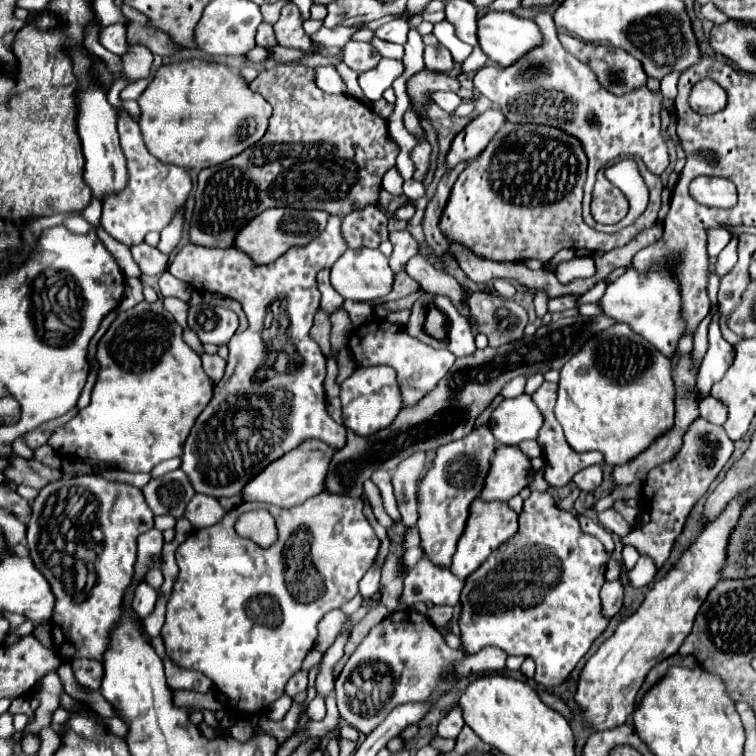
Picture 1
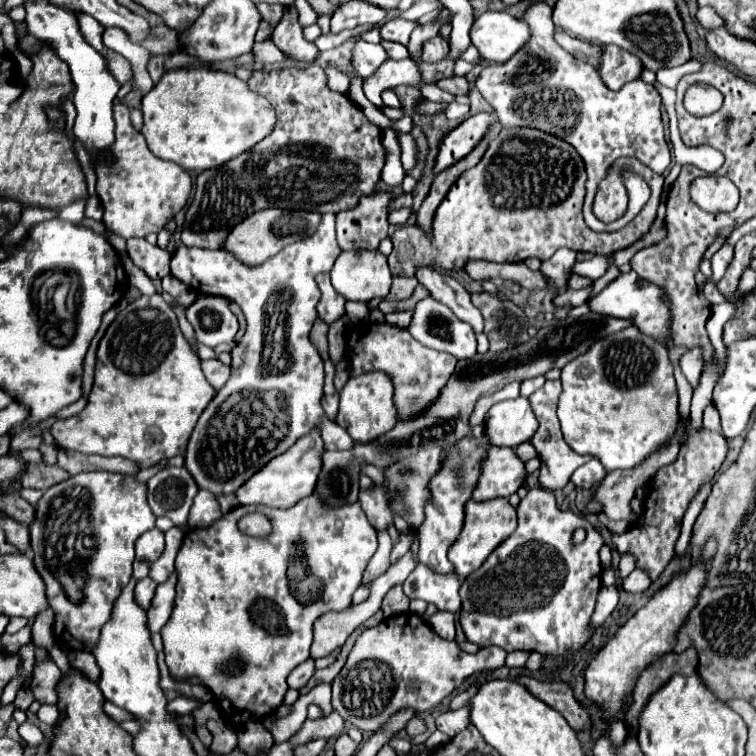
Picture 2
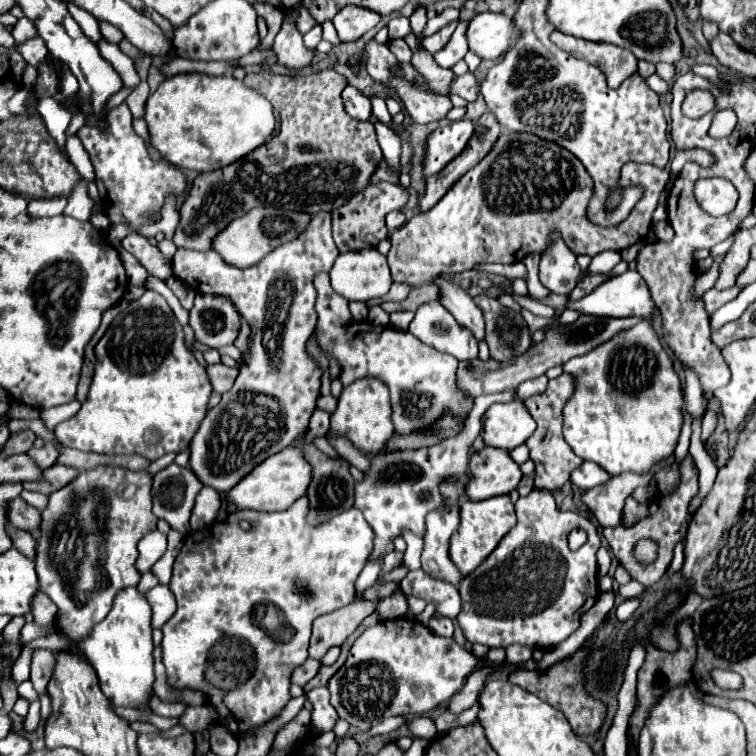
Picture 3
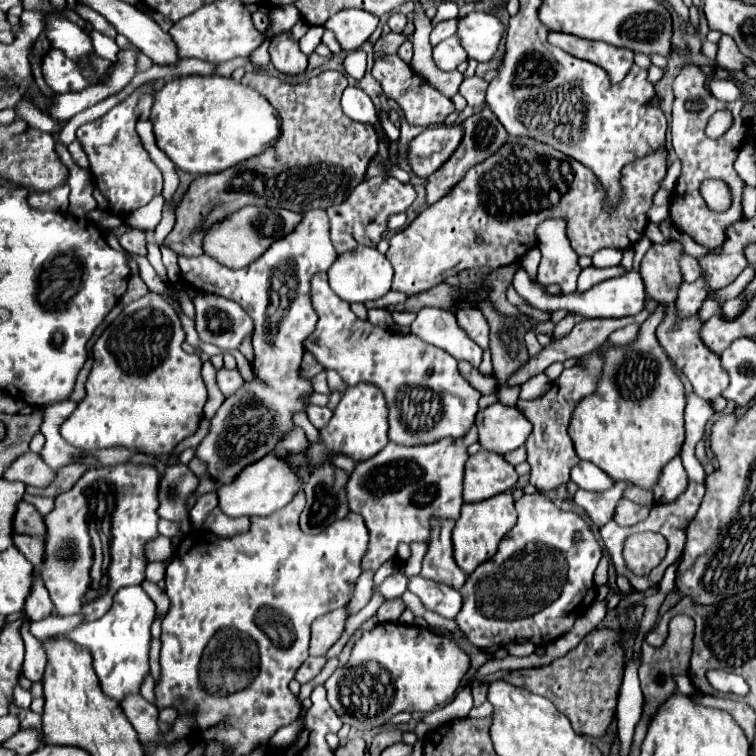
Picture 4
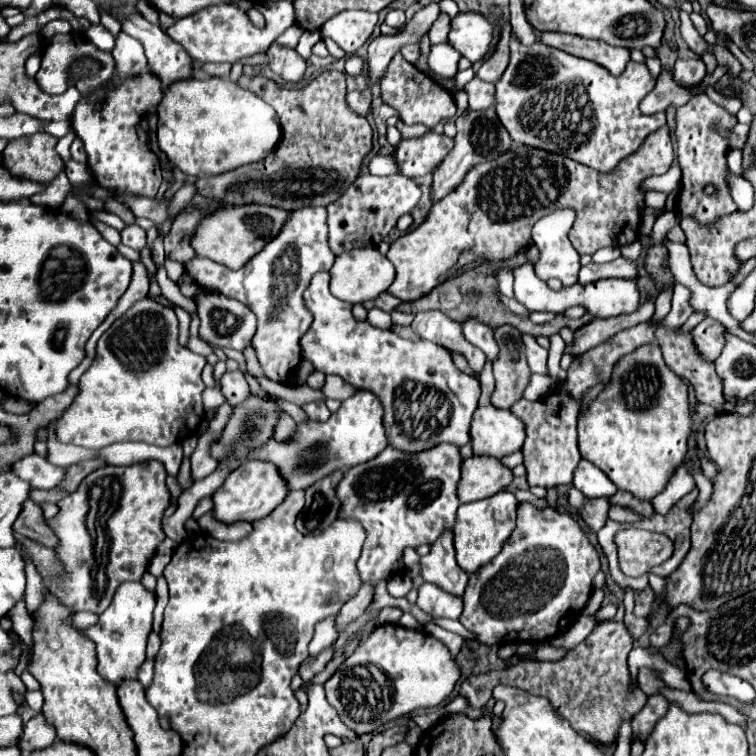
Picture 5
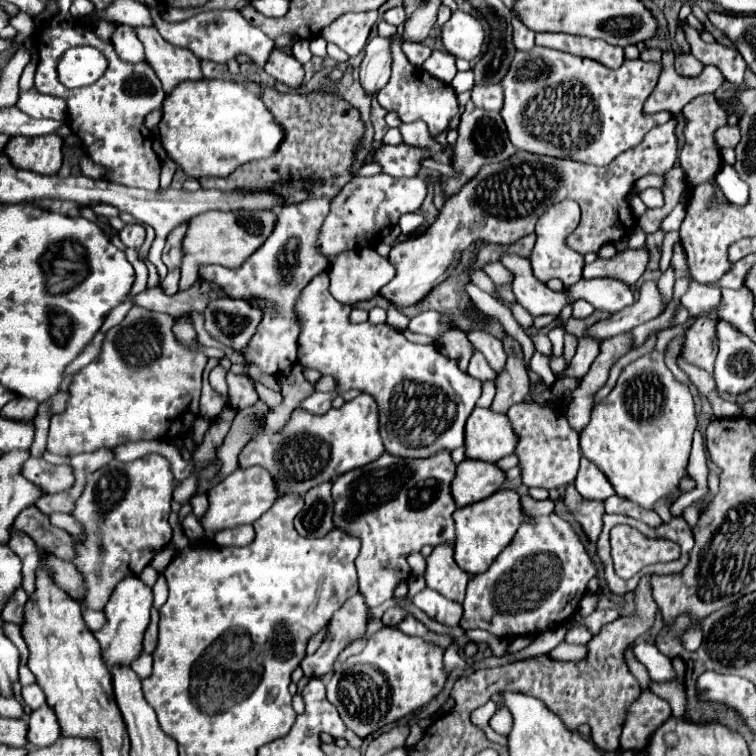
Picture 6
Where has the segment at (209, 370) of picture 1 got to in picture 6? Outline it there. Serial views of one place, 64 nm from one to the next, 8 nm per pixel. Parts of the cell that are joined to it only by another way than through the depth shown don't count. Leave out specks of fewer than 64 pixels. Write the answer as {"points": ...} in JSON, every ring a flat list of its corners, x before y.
{"points":[[228,372,226,380,228,380,228,388,230,388,230,400,236,410,248,408,258,400,256,386,252,384,252,380,248,376,236,376,236,374]]}

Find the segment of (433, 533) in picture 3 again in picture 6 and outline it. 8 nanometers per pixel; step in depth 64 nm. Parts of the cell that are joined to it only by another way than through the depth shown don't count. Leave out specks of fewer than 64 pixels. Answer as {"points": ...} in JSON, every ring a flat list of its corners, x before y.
{"points":[[448,544,434,548,434,552,426,558,426,586,448,600,462,604,470,576,452,560,452,556,454,548]]}

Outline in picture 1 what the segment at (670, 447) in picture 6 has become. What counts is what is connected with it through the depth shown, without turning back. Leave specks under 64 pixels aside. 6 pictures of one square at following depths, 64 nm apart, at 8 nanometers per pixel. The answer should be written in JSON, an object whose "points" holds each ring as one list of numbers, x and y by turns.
{"points":[[616,324,608,332,588,340,584,348,568,360,560,372,560,390,556,402,556,418,564,428,566,442,576,452,598,450,604,454,608,466,622,466,642,454,656,438,672,430,674,424,674,400,676,388,672,380,672,366,666,356,660,354,646,338,632,332,628,324]]}

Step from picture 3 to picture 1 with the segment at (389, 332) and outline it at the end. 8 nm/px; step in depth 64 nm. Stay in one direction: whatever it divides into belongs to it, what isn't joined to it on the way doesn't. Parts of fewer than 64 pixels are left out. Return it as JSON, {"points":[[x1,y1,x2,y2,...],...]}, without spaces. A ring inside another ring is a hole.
{"points":[[322,270,318,274,318,290,321,293,320,309,329,315,343,305,344,299,330,284,330,270],[372,320,352,332,350,350,354,354,358,368,386,364,392,366,398,374,398,384,402,392,404,406,416,406,436,384,448,374,454,364,454,355,446,349,428,348,424,342,408,336,404,328,386,320]]}

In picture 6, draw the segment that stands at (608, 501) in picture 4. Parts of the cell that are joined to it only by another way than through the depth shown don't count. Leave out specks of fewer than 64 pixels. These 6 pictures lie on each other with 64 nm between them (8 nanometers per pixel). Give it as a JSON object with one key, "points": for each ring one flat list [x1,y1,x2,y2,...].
{"points":[[574,484,566,486,566,494,564,494,564,504,568,506,568,510,572,512,572,516,576,518,576,522,582,526,584,534,588,536,588,540,592,544,598,542,598,536,602,532,602,516,604,516,604,504,596,502,596,500,584,500]]}

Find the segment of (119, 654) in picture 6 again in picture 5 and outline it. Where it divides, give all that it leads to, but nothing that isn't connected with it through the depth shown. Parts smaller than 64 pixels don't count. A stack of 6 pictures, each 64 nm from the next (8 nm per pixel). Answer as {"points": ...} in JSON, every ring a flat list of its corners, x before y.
{"points":[[124,582,116,590,110,606,100,614,98,624,84,630,84,634,96,642,98,672,114,686,118,686,122,680,134,680,138,666,146,658,146,638,152,630,154,604,154,594,146,590,142,582]]}

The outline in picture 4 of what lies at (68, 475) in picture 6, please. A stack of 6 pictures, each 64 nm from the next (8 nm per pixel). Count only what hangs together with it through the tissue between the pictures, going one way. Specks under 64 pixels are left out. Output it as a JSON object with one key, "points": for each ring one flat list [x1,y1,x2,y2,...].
{"points":[[26,452,18,460,12,462,12,466,4,472,4,478,6,480,20,480,28,486,46,488,56,478,56,470,52,470,48,464,44,464,40,454]]}

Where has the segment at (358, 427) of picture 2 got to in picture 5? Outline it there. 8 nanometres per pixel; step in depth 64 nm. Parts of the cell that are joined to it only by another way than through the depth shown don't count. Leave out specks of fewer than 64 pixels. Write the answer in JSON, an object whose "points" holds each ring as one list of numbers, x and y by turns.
{"points":[[358,390,352,398,344,400,340,410,332,414,326,422,306,420,296,426,296,432,288,440,282,442,278,442,276,438,268,438,262,446,250,450,248,460,272,462,288,488,306,490,334,470,346,470,376,458,386,446,388,442,382,428,380,400,368,390]]}

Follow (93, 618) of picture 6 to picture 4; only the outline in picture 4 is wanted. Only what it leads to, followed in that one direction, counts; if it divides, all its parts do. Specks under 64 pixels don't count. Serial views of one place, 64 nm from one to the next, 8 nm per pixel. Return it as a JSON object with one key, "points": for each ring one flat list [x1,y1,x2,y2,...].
{"points":[[76,614,76,616,48,616,40,622,32,622,30,626,30,632,36,636,36,638,48,638,48,636,54,636,54,634,64,634,64,632,70,632,72,628,78,628,80,624,84,622,84,616]]}

